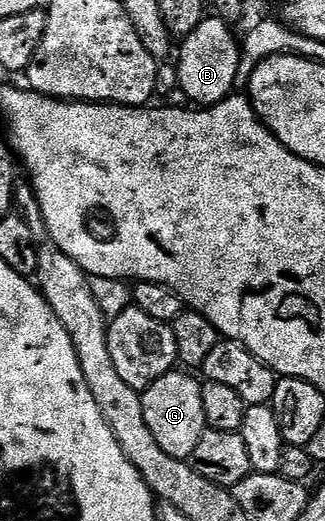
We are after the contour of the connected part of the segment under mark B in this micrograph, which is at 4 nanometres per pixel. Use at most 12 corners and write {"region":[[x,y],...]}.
{"region":[[206,16],[180,43],[180,93],[204,108],[234,93],[241,46]]}

